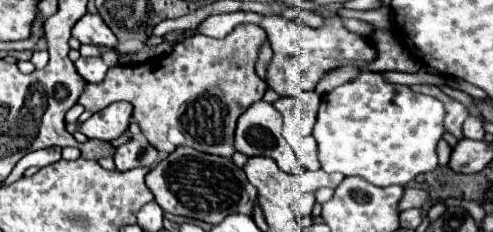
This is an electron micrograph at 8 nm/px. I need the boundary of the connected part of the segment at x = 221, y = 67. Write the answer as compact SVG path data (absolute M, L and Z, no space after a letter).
M238 24L224 38L210 38L204 34L196 34L176 44L168 56L152 58L142 64L132 66L112 66L100 84L86 84L78 102L90 110L98 112L114 102L132 104L134 120L140 126L146 140L160 152L170 154L178 146L190 146L198 152L216 154L230 158L234 154L234 130L240 114L258 102L264 96L264 80L258 78L254 70L254 62L262 42L266 40L264 30L258 24Z

